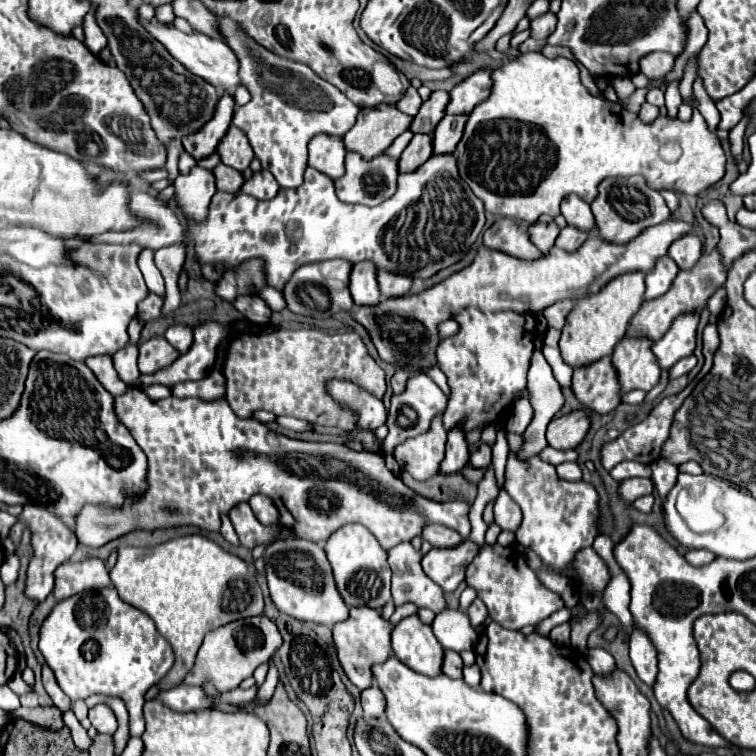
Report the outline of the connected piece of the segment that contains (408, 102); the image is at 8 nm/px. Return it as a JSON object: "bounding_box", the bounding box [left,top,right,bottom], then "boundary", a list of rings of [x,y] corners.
{"bounding_box":[396,86,422,116],"boundary":[[[410,86],[410,88],[406,90],[406,94],[404,94],[404,98],[402,98],[396,106],[398,106],[402,112],[406,112],[406,114],[416,116],[418,110],[420,110],[420,106],[422,106],[422,98],[420,98],[418,90],[416,90],[414,86]]]}

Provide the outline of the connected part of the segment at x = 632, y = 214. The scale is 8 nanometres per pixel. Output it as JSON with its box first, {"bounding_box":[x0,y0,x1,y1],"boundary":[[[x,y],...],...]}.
{"bounding_box":[592,176,670,244],"boundary":[[[630,176],[630,178],[606,178],[598,186],[598,196],[592,202],[592,212],[596,218],[598,234],[614,244],[626,244],[632,238],[636,238],[642,230],[662,224],[670,218],[670,210],[660,196],[660,192],[648,188],[646,180],[642,176]]]}

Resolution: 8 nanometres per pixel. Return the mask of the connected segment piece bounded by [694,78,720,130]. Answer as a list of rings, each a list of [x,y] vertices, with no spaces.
[[[702,78],[694,80],[694,96],[696,96],[696,100],[699,102],[697,108],[704,117],[709,130],[716,130],[720,121],[720,114],[715,103],[708,96],[706,88],[702,86]]]

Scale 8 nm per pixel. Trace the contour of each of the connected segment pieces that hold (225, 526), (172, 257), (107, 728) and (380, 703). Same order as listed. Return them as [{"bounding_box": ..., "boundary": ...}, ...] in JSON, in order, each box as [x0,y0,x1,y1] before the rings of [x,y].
[{"bounding_box":[220,514,238,546],"boundary":[[[222,514],[222,528],[220,528],[220,532],[222,532],[222,536],[224,536],[230,544],[238,546],[238,536],[236,536],[236,530],[234,530],[228,514]]]},{"bounding_box":[156,244,188,316],"boundary":[[[174,244],[156,250],[156,266],[162,272],[166,280],[166,304],[162,310],[162,316],[170,316],[180,306],[180,288],[178,288],[178,276],[184,268],[188,250],[184,244]]]},{"bounding_box":[88,704,116,734],"boundary":[[[96,704],[94,708],[89,709],[88,718],[91,725],[102,732],[102,734],[114,734],[116,732],[116,716],[108,704]]]},{"bounding_box":[362,686,384,718],"boundary":[[[372,686],[368,690],[362,690],[362,706],[364,706],[364,714],[368,718],[382,718],[384,716],[384,694],[382,690],[378,690],[378,686]]]}]

